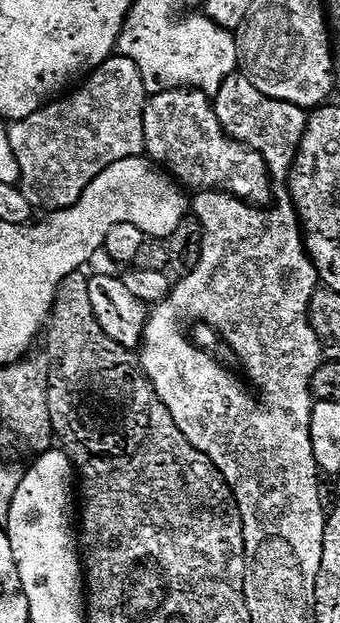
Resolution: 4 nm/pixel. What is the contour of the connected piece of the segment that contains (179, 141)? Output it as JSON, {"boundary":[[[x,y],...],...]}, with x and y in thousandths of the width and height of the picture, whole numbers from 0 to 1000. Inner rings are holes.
{"boundary":[[[532,140],[438,154],[421,178],[426,247],[468,270],[485,271],[538,302],[562,300],[571,310],[662,310],[718,319],[738,329],[782,329],[800,319],[800,289],[788,257],[768,241],[744,242],[712,230],[665,218],[644,180],[629,177],[621,154],[597,146]]]}

